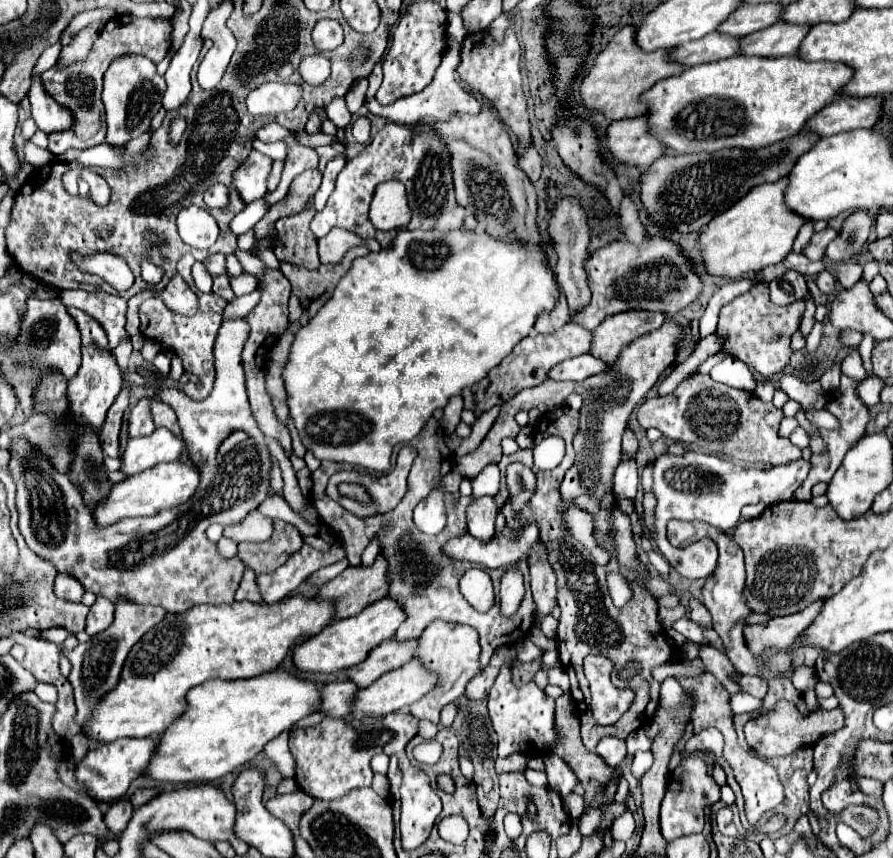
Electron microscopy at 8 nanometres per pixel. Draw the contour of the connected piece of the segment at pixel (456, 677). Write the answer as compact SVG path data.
M435 621L431 623L421 639L419 639L419 647L415 649L413 657L421 661L421 665L435 673L439 677L439 683L425 695L421 697L417 703L413 703L409 707L411 715L417 717L417 719L429 719L433 723L439 723L439 713L443 709L443 705L447 705L449 701L455 701L459 699L463 693L465 693L465 685L477 675L481 673L481 667L479 667L479 653L481 653L481 647L479 647L479 637L477 637L477 631L473 627L467 627L467 625L457 625L457 623L443 623L443 621Z

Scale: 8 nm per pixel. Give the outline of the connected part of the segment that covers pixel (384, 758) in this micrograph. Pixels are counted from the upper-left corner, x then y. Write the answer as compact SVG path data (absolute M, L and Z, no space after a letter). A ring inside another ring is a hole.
M384 753L374 755L371 759L371 768L375 773L387 773L389 766L389 756Z

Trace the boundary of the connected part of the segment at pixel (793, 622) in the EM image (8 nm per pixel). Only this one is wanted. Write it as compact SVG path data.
M813 603L811 607L805 607L799 613L787 617L773 617L767 623L759 623L759 625L747 625L743 629L747 647L755 655L761 655L765 649L785 651L793 645L797 635L801 635L811 625L811 621L819 615L819 611L821 611L821 603Z

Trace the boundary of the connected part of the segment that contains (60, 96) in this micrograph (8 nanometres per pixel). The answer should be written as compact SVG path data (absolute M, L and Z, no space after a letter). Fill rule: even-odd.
M117 15L109 23L105 23L105 27L101 29L101 33L85 61L75 63L69 69L59 69L55 65L41 75L47 93L57 103L69 107L77 115L77 121L71 129L67 129L63 133L47 135L49 151L53 155L61 155L71 147L89 149L89 147L95 147L105 141L107 127L105 127L105 107L101 101L103 73L107 71L107 67L113 59L117 59L119 55L125 55L125 53L139 53L139 55L149 57L153 63L159 63L165 57L165 51L169 47L169 41L167 41L169 33L171 33L169 19L139 19L139 17L131 17L131 15Z

